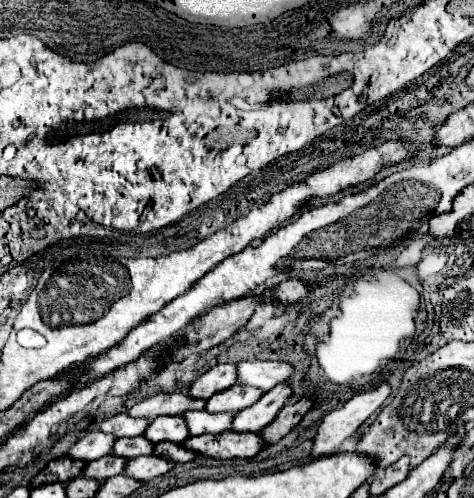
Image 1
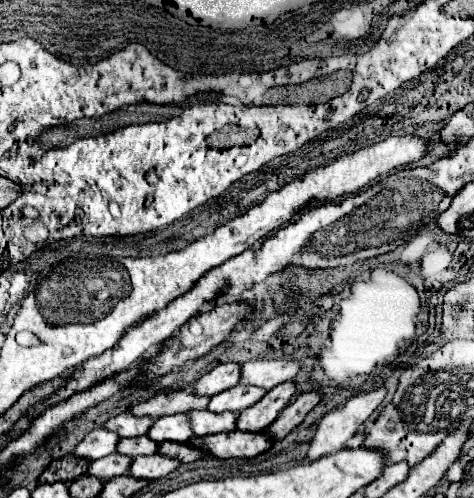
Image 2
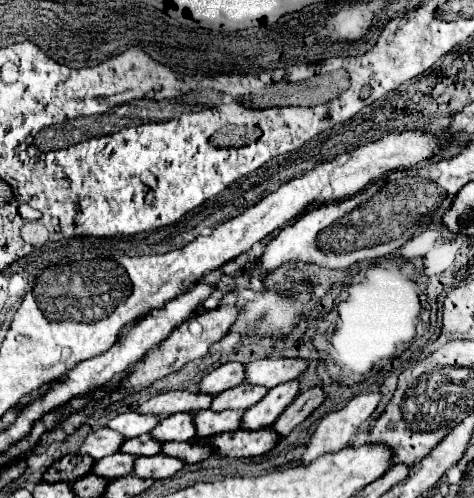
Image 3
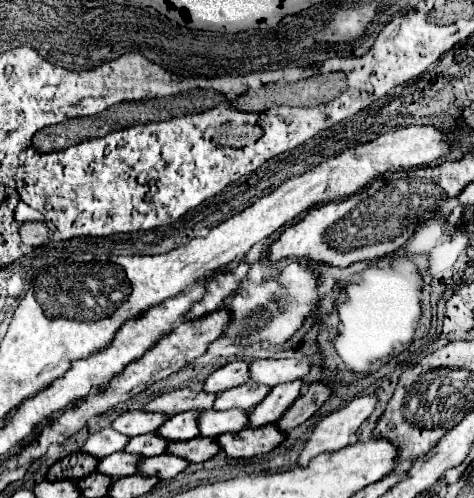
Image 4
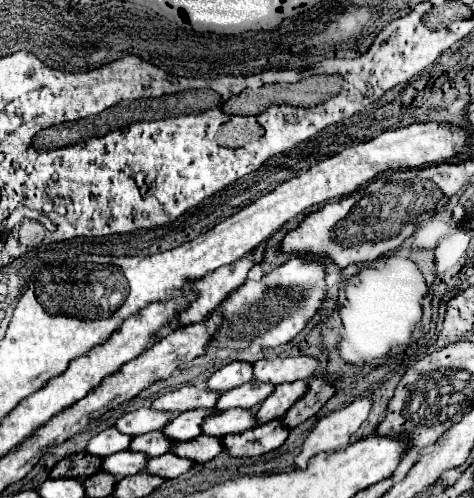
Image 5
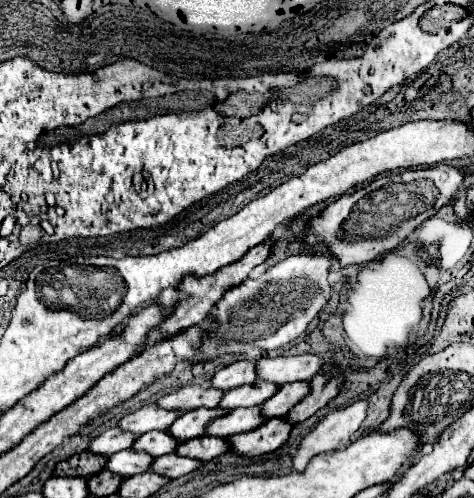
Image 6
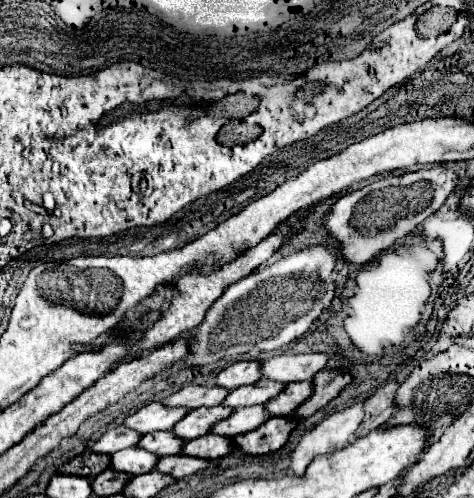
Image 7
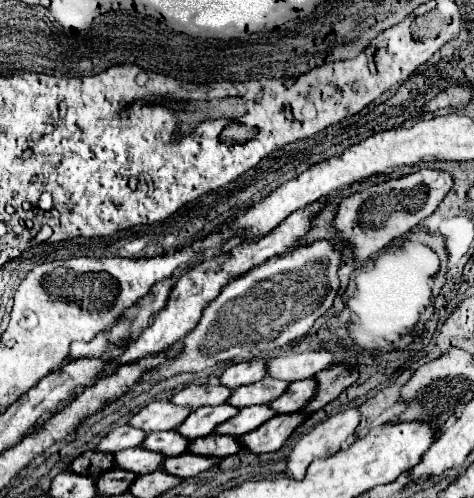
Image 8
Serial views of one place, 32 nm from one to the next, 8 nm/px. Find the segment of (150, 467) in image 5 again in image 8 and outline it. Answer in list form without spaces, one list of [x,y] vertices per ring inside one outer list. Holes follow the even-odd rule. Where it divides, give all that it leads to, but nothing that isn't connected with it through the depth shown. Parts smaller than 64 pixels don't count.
[[[184,452],[182,456],[168,456],[168,458],[164,458],[160,470],[168,472],[168,474],[174,474],[178,478],[188,478],[188,476],[198,476],[200,472],[208,470],[216,462],[218,462],[218,458],[196,456],[196,454]]]

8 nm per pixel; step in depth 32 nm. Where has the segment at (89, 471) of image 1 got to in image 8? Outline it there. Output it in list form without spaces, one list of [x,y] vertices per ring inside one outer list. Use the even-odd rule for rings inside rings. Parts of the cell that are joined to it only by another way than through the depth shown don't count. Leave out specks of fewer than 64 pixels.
[[[128,448],[114,454],[114,466],[120,470],[128,470],[134,474],[150,474],[160,468],[164,456],[158,456],[158,452],[148,452],[146,448]]]

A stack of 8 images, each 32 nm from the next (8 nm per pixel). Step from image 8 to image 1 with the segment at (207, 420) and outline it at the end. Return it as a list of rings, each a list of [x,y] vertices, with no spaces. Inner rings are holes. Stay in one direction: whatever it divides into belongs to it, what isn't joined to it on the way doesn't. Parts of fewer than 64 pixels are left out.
[[[158,416],[150,422],[150,426],[142,434],[152,444],[158,442],[184,442],[188,438],[188,426],[184,424],[182,416]]]

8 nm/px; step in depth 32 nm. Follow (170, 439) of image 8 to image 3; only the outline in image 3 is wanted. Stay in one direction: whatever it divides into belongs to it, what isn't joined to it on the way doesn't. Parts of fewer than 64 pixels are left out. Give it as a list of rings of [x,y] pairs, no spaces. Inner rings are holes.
[[[144,434],[144,436],[124,440],[120,446],[120,452],[132,454],[132,456],[154,456],[160,452],[160,448],[162,444],[158,440],[152,440],[152,436]]]

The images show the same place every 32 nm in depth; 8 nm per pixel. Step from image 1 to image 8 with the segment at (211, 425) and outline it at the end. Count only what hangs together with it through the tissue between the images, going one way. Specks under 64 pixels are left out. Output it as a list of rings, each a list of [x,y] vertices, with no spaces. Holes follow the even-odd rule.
[[[262,404],[262,406],[248,406],[248,408],[240,408],[238,414],[222,424],[216,426],[216,434],[230,434],[230,436],[244,436],[246,432],[256,430],[258,426],[262,426],[266,420],[270,420],[274,416],[274,412]]]

